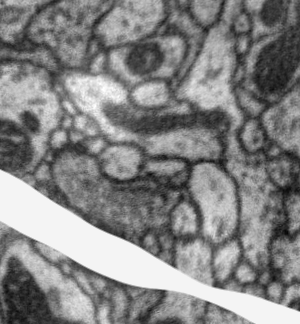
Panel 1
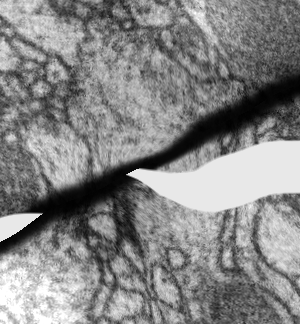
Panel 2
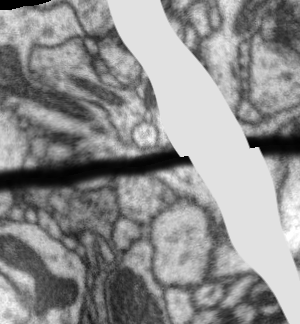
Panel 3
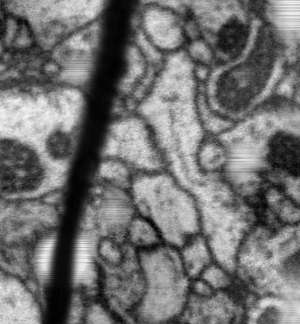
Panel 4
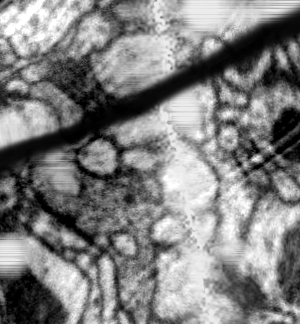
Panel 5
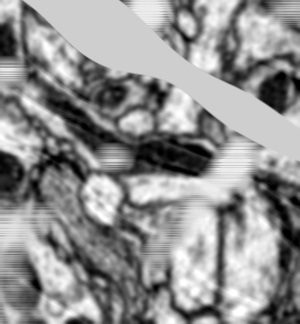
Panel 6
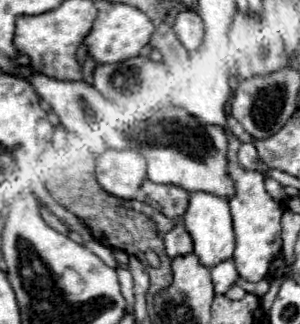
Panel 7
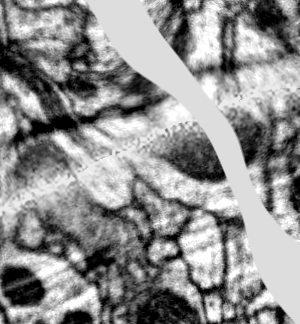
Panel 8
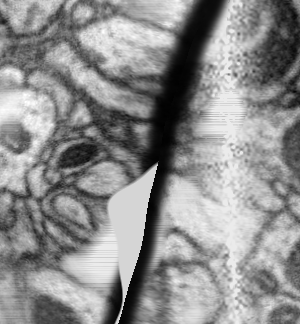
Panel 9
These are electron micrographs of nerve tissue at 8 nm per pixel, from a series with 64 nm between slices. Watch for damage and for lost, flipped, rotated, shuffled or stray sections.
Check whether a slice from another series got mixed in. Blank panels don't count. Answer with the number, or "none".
2

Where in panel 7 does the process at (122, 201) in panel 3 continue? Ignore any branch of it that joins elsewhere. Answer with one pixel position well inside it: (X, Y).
(174, 203)

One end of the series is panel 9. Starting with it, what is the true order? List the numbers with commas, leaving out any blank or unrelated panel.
9, 5, 4, 1, 7, 6, 8, 3

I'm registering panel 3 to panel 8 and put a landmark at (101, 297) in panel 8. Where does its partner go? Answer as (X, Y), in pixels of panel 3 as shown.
(87, 273)

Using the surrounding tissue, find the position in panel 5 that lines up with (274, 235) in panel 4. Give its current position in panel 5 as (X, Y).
(278, 215)

